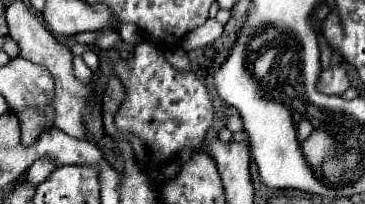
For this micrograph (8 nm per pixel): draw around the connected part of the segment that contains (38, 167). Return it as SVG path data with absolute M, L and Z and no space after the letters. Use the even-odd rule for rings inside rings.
M37 159L37 161L27 169L23 181L27 181L31 187L37 187L43 179L47 179L47 175L49 175L53 169L55 169L55 165L53 165L51 161L47 161L47 159Z

